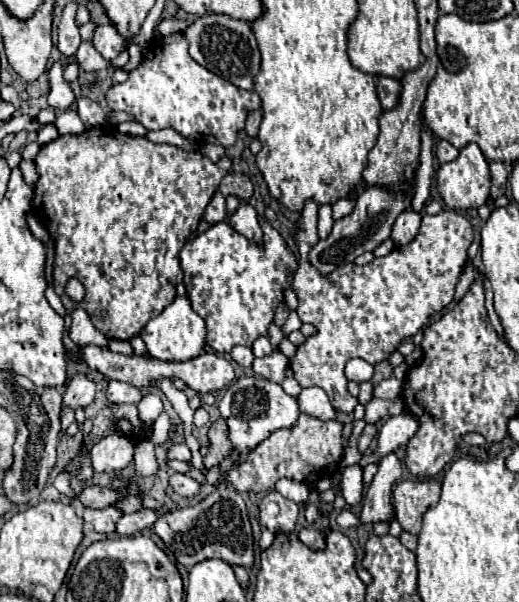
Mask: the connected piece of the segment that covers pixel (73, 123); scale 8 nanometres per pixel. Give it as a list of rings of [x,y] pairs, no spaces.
[[[72,109],[62,111],[62,113],[56,117],[54,125],[56,125],[56,129],[58,129],[60,135],[66,135],[66,133],[70,133],[70,135],[78,135],[78,133],[82,133],[82,131],[86,129],[84,123],[82,123],[82,119],[78,117],[78,113],[72,111]]]

